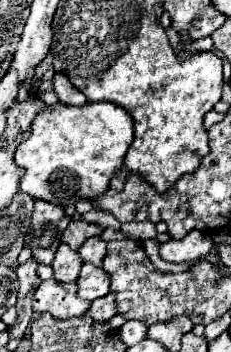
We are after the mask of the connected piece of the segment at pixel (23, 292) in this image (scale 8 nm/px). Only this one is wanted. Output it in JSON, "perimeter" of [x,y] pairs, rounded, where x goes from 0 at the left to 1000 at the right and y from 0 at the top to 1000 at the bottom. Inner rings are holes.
{"perimeter":[[[130,733],[121,744],[104,744],[104,750],[87,750],[87,756],[69,761],[69,778],[78,778],[78,795],[87,795],[78,844],[117,841],[182,801],[182,795],[165,790],[165,778],[156,778],[156,756],[165,756],[165,744],[156,744],[147,733]]]}

